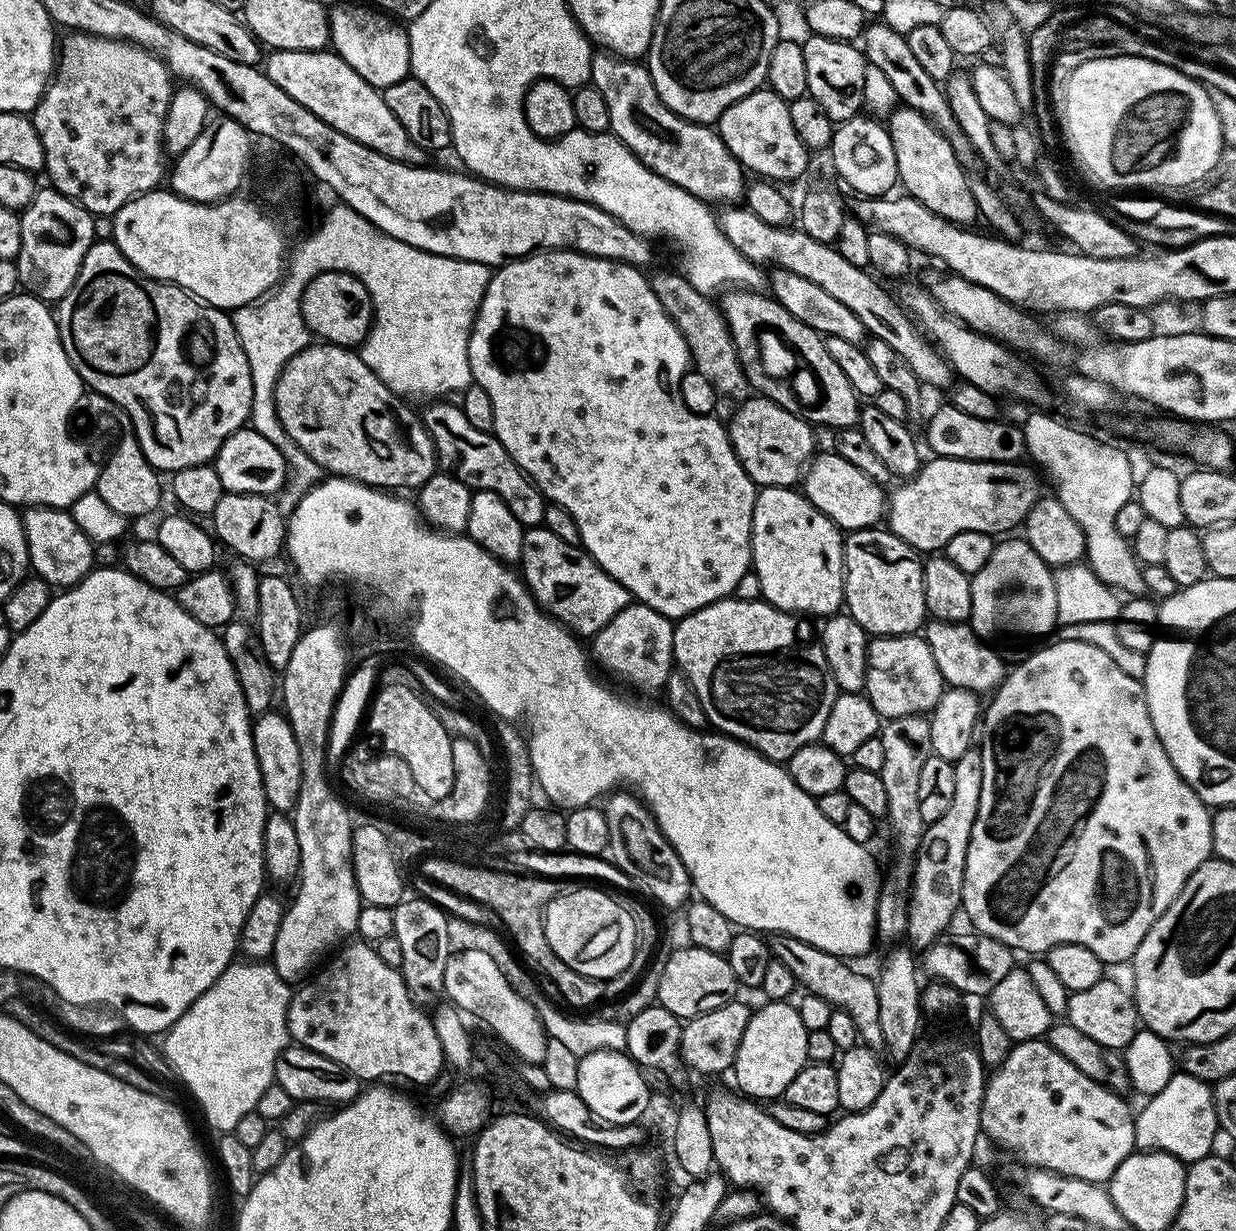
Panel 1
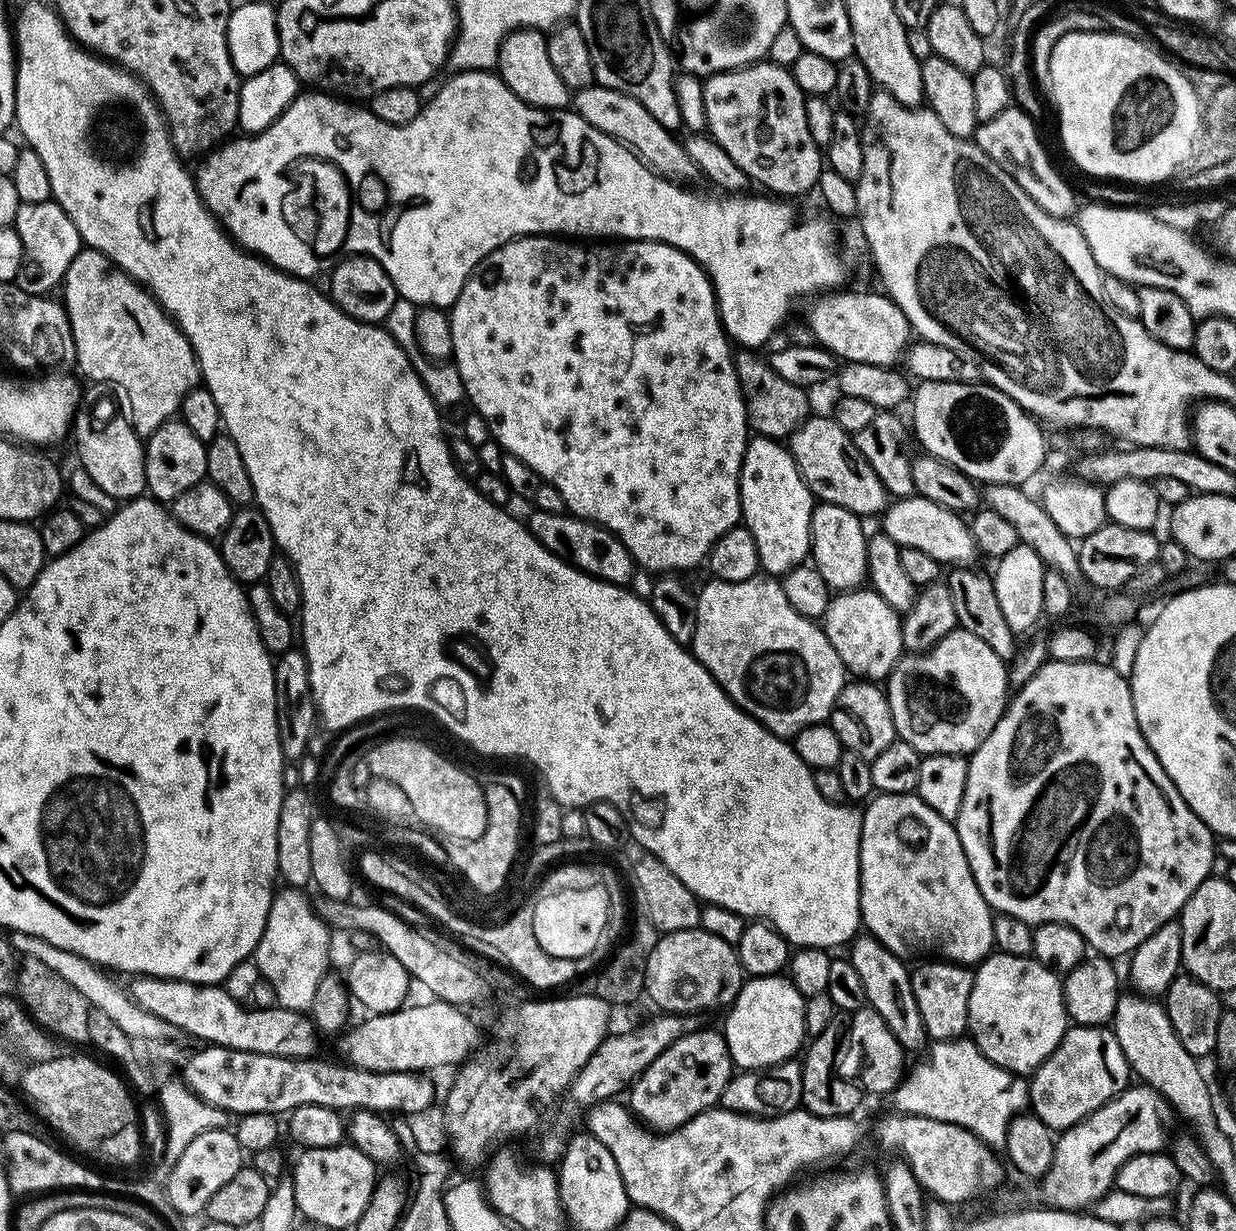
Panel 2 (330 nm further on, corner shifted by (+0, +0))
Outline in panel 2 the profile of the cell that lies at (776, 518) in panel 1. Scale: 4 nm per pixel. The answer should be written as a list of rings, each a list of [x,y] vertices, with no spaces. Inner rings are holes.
[[[762,440],[748,450],[742,470],[744,499],[743,527],[754,538],[760,555],[760,567],[778,581],[813,567],[816,559],[816,496],[804,483],[804,477],[792,457],[779,443]]]

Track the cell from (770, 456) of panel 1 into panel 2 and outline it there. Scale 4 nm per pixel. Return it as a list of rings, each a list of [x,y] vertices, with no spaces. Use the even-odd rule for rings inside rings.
[[[827,411],[816,412],[813,416],[811,414],[801,416],[799,422],[788,431],[786,451],[792,457],[792,461],[794,461],[797,468],[800,469],[804,477],[804,483],[807,484],[808,489],[812,491],[820,504],[842,506],[846,510],[861,514],[867,513],[867,508],[872,510],[877,507],[882,496],[879,482],[874,478],[870,466],[866,466],[862,454],[858,454],[853,433],[847,432],[842,426],[842,422],[838,422]]]

